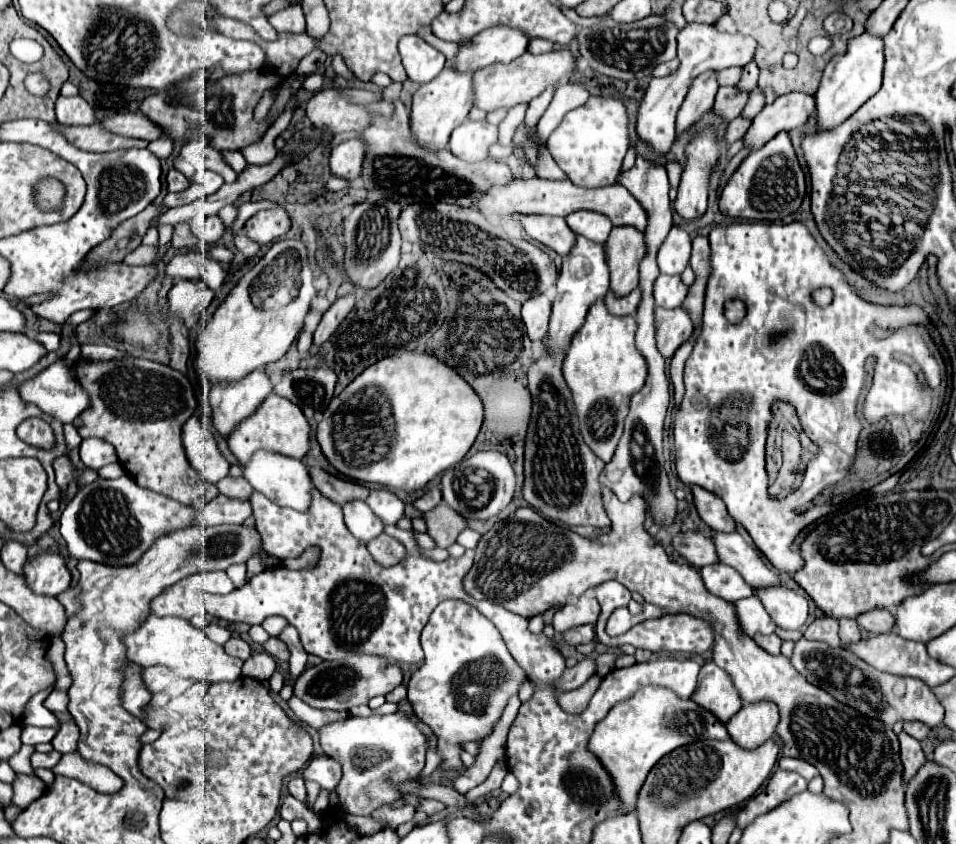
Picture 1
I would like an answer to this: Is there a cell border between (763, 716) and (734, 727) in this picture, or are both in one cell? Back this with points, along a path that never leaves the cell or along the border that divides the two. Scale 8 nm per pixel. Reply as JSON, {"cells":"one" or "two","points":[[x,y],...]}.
{"cells":"one","points":[[749,722]]}

